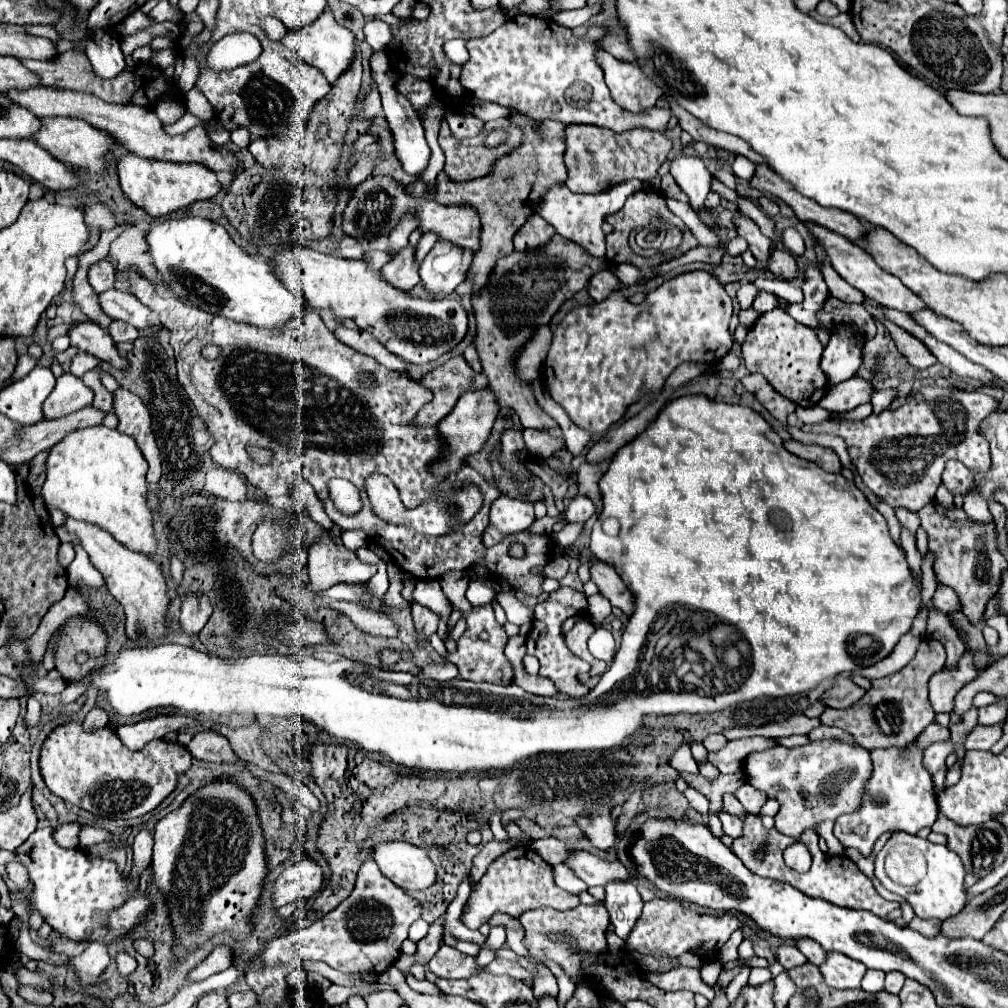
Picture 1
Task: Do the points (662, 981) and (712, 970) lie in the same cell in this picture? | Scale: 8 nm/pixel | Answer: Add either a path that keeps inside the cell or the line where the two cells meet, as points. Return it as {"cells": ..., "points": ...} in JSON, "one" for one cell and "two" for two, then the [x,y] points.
{"cells":"two","points":[[699,969],[703,982],[705,982],[705,984],[714,989]]}

